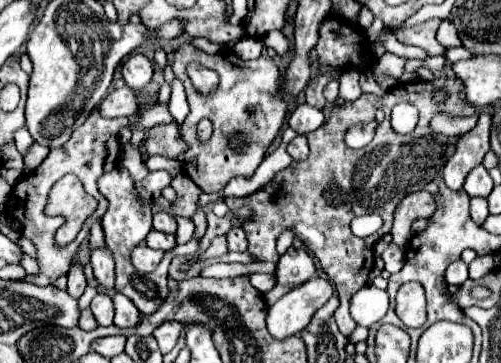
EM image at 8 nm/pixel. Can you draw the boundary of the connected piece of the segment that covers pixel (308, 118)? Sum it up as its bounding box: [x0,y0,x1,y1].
[289,104,325,134]

